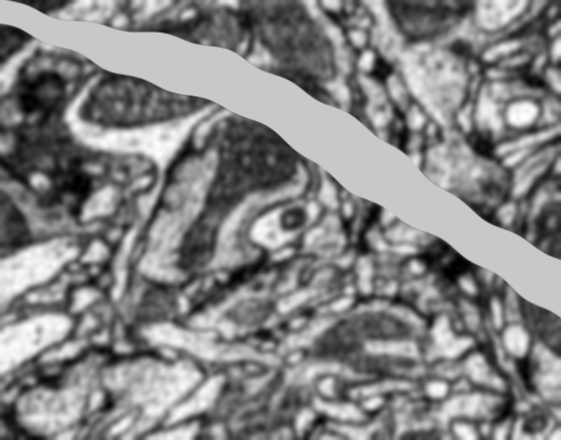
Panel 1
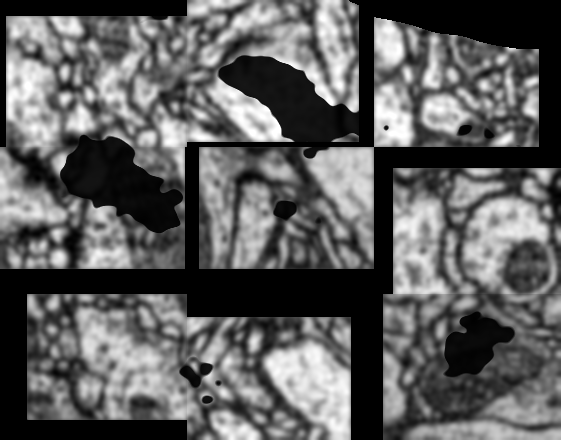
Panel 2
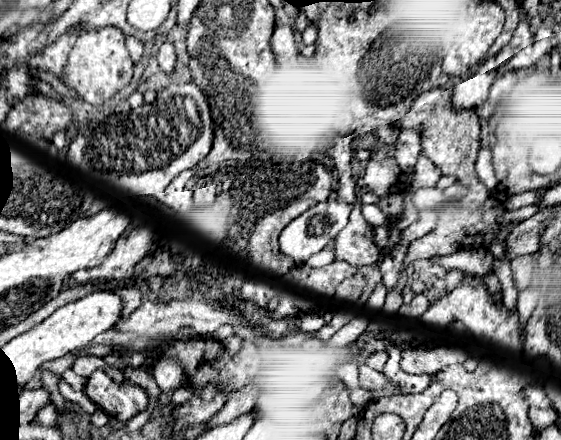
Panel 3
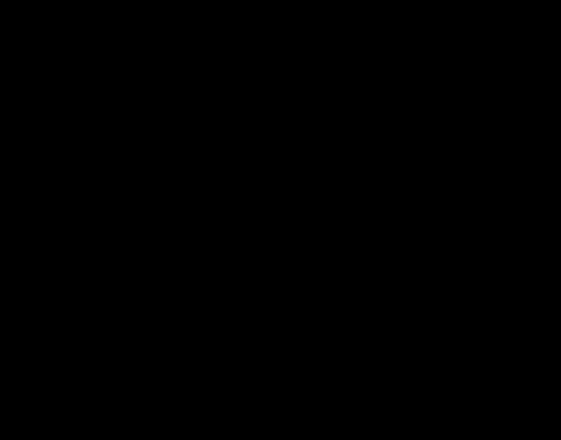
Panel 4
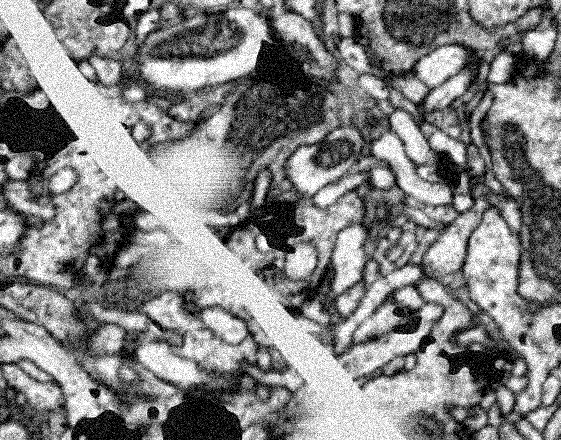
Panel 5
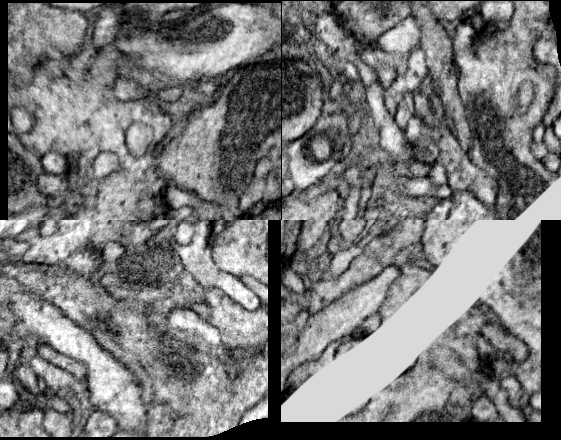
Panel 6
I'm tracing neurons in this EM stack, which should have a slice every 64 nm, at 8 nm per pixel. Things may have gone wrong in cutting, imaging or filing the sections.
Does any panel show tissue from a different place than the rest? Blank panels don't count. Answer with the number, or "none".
2

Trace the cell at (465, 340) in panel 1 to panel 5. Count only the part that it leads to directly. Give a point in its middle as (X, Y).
(360, 360)

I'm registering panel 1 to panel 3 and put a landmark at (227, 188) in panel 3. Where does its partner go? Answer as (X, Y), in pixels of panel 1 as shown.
(220, 145)

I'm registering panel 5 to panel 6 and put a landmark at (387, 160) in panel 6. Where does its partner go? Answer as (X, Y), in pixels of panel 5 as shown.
(408, 163)

